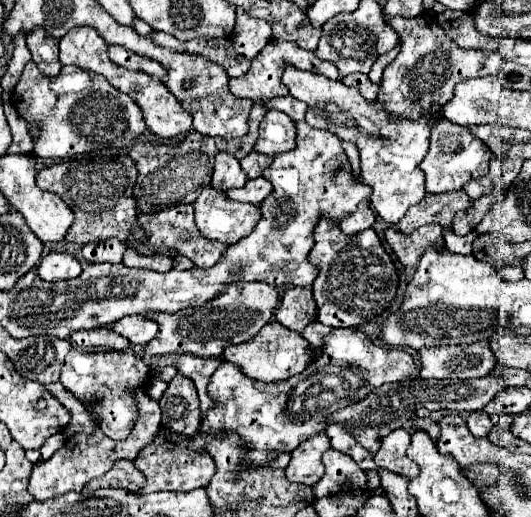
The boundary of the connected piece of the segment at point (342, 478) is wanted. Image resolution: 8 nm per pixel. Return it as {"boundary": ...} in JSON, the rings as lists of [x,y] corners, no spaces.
{"boundary":[[[329,448],[323,454],[323,464],[325,464],[325,476],[313,486],[313,496],[315,498],[325,498],[333,496],[345,490],[357,490],[365,488],[367,476],[357,468],[357,462],[333,448]]]}

